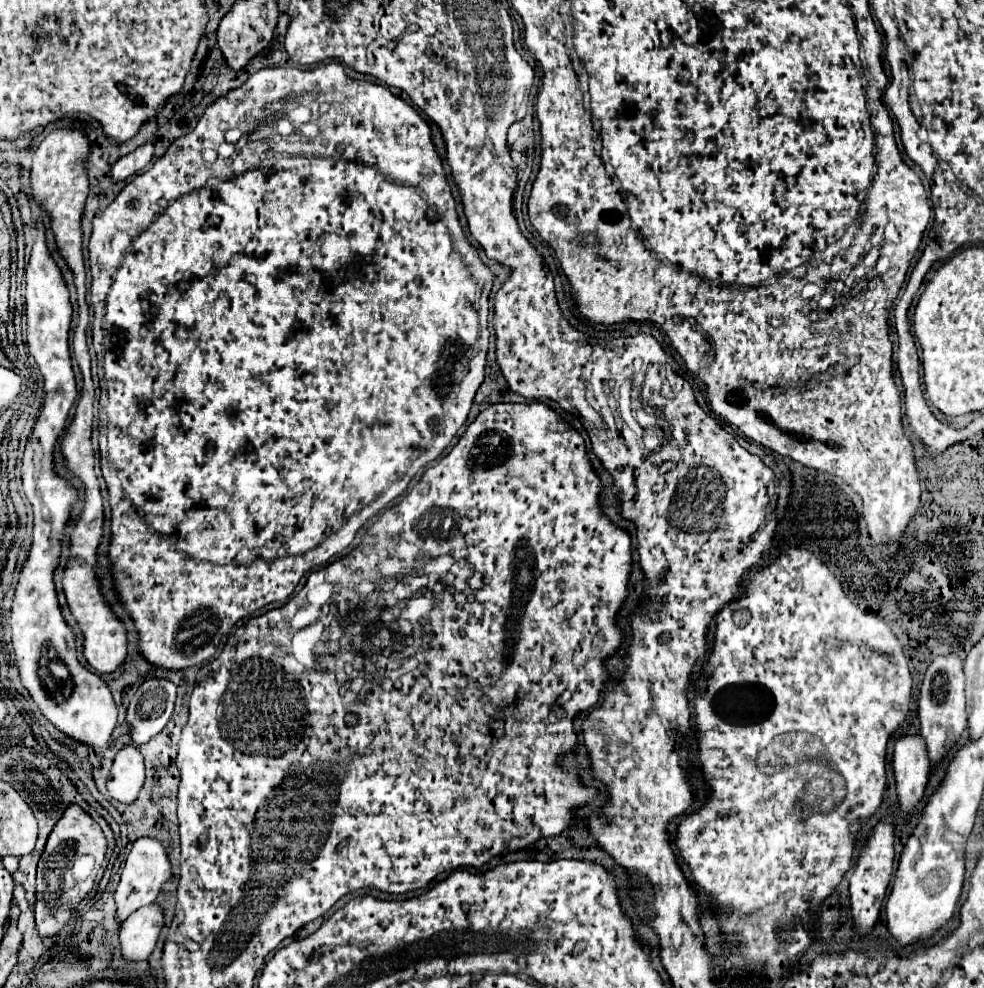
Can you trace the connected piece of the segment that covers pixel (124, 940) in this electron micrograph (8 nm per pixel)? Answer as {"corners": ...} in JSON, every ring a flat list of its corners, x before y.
{"corners":[[158,904,138,908,122,922,120,948,128,960,144,960,152,954,160,930,164,926,164,912]]}

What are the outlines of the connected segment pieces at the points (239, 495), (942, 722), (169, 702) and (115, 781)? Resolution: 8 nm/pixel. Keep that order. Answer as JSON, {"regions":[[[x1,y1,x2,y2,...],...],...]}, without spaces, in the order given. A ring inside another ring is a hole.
{"regions":[[[338,62,321,63,313,70,264,68,252,74,240,88,234,88,228,94,220,96,206,108,206,112,198,120,198,126,190,134,174,140,168,152,160,160,156,160,150,170,138,174,132,182,128,182,114,198,114,202,100,216,94,218,94,230,88,248,92,272,90,296,94,308,92,340,98,354,106,350,104,372,108,380,108,383,99,381,101,393,103,390,108,395,105,410,100,410,101,418,108,420,108,429,101,429,99,444,102,476,108,484,112,508,112,542,108,556,114,562,114,578,120,598,124,600,132,620,136,622,136,630,140,634,138,648,142,656,150,664,158,664,168,670,180,670,202,664,204,660,212,658,222,636,226,636,230,628,244,616,250,616,254,610,270,602,286,600,286,596,294,592,294,586,298,584,298,578,304,576,304,572,316,566,324,566,326,562,330,562,330,558,348,548,356,538,356,532,372,516,382,512,394,498,399,497,424,464,436,460,446,450,458,428,466,422,474,394,485,379,490,336,487,328,488,296,496,276,480,260,478,250,464,236,456,212,456,200,450,192,450,184,442,168,442,158,432,142,428,122,420,118,418,112,402,98,394,96,386,86,348,78,342,70,342,64],[298,104,304,104,312,110,312,122,316,122,320,128,318,144,328,148,328,140,332,140,332,152,324,152,326,156,318,156,316,152,316,156,308,158,274,156,272,160,264,160,260,168,244,172,244,176,232,176,232,180,208,180,222,176,216,174,214,168,210,168,210,162,204,160,202,152,217,150,218,157,229,159,236,151,235,145,223,144,227,143,224,142,226,130,238,126,246,126,246,130,250,126,250,130,254,130,264,124,264,118,270,118,266,122,274,122,272,116,284,116,288,108,294,108],[366,164,380,168,380,172,384,172,388,180],[146,522,160,534,168,536,180,552,160,536,154,536]],[[940,654,932,658,924,682,920,686,920,700,918,700,918,718,920,718,920,732,928,744,930,762,940,762,948,748,960,738,966,728,966,698,964,698,964,672,962,660,958,654]],[[148,678,142,682,128,706,128,724,132,744,140,746,162,732,168,724,176,702,176,684,166,678]],[[124,744,114,758,106,788,114,800,128,804,136,800,142,784,144,784,144,758,138,748,132,748,132,744]]]}

